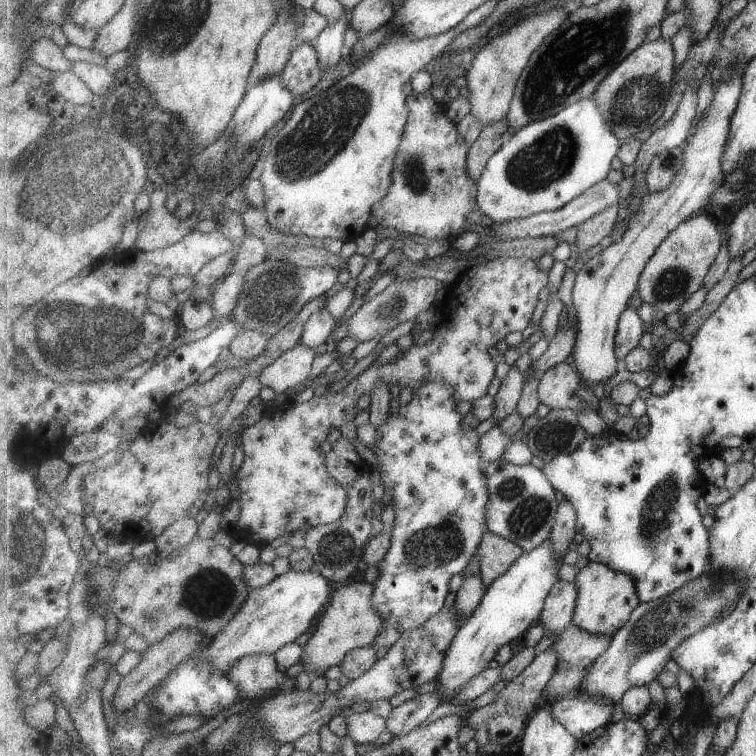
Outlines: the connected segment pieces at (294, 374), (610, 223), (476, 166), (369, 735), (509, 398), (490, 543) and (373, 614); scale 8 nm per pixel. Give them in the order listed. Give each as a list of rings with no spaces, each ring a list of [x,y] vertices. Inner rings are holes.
[[[300,343],[263,369],[259,380],[263,387],[272,389],[276,394],[287,395],[287,392],[292,392],[293,388],[298,389],[303,382],[311,379],[315,356],[315,349]]]
[[[619,206],[607,208],[604,212],[593,216],[590,220],[583,222],[578,227],[576,245],[579,253],[584,253],[589,248],[599,245],[599,242],[612,234],[617,226],[617,216],[619,216]]]
[[[506,117],[501,121],[483,126],[480,135],[470,146],[470,155],[468,156],[468,172],[473,180],[479,181],[481,179],[488,161],[505,144],[508,144],[513,136]]]
[[[372,710],[360,714],[354,713],[346,718],[346,722],[348,725],[348,735],[357,745],[369,746],[373,744],[385,730],[388,730],[386,719],[381,715],[375,715]]]
[[[511,366],[511,370],[502,380],[502,386],[496,398],[496,412],[493,416],[495,424],[503,421],[507,416],[517,411],[519,400],[525,387],[526,376],[521,370]]]
[[[487,530],[478,551],[479,574],[484,584],[489,588],[495,580],[506,574],[525,552],[521,546]]]
[[[351,582],[347,586],[334,588],[327,610],[304,646],[301,664],[304,670],[319,670],[325,673],[332,666],[340,666],[358,647],[369,647],[380,641],[386,627],[385,620],[372,604],[373,590],[373,584],[365,582]]]

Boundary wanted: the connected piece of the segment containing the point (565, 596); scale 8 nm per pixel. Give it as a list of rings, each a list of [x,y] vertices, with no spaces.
[[[559,580],[558,584],[555,584],[551,595],[546,599],[546,605],[539,620],[544,626],[545,633],[557,638],[565,628],[573,624],[578,595],[579,590],[575,581]]]

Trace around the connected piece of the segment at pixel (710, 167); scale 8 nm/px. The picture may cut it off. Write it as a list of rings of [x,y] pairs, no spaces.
[[[731,67],[721,82],[715,84],[716,92],[712,106],[696,124],[692,136],[682,150],[684,166],[675,176],[673,183],[659,193],[647,194],[639,209],[627,219],[626,232],[619,241],[613,242],[605,250],[588,260],[577,272],[572,303],[576,316],[576,346],[574,360],[580,378],[591,389],[597,384],[609,382],[617,374],[619,366],[616,336],[618,325],[638,293],[638,285],[649,260],[662,243],[683,222],[690,220],[697,212],[710,204],[713,194],[726,183],[723,156],[730,140],[731,122],[743,93],[744,70]]]

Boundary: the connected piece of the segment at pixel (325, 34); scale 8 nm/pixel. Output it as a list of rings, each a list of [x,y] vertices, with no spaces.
[[[344,14],[336,22],[329,23],[314,41],[314,48],[324,70],[349,59],[351,50],[345,47],[345,34],[350,27],[350,18]]]

